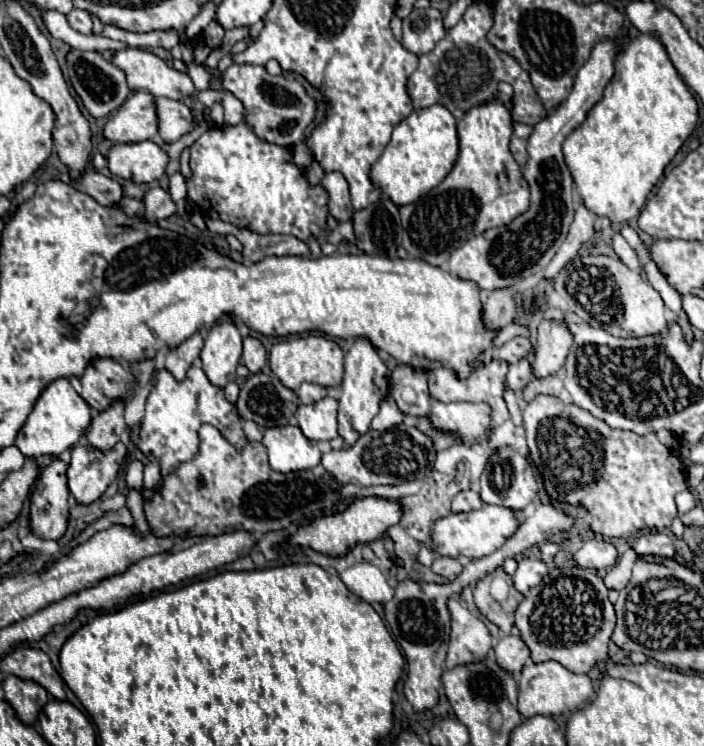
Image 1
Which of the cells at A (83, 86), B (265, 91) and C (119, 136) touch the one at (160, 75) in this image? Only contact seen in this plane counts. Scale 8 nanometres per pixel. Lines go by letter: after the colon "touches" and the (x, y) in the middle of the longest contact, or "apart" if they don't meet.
A: touches (123, 72)
B: apart
C: touches (146, 91)

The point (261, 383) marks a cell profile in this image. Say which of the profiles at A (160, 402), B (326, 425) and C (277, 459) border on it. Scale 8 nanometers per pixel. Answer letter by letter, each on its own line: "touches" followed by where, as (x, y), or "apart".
A: touches (238, 412)
B: touches (295, 413)
C: touches (278, 426)

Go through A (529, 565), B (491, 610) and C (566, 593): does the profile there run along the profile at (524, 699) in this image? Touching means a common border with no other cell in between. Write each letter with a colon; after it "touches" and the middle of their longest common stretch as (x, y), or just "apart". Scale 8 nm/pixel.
A: apart
B: apart
C: touches (559, 664)

